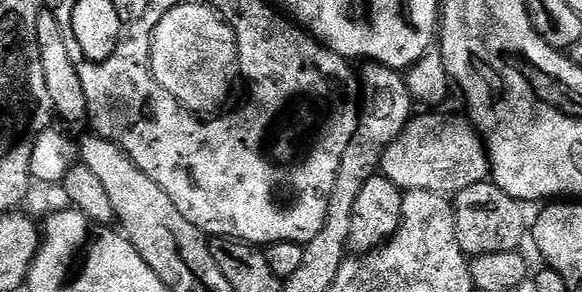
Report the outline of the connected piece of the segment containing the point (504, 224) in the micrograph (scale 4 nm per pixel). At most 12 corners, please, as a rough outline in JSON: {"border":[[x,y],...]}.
{"border":[[495,182],[455,193],[465,253],[519,249],[529,201]]}

